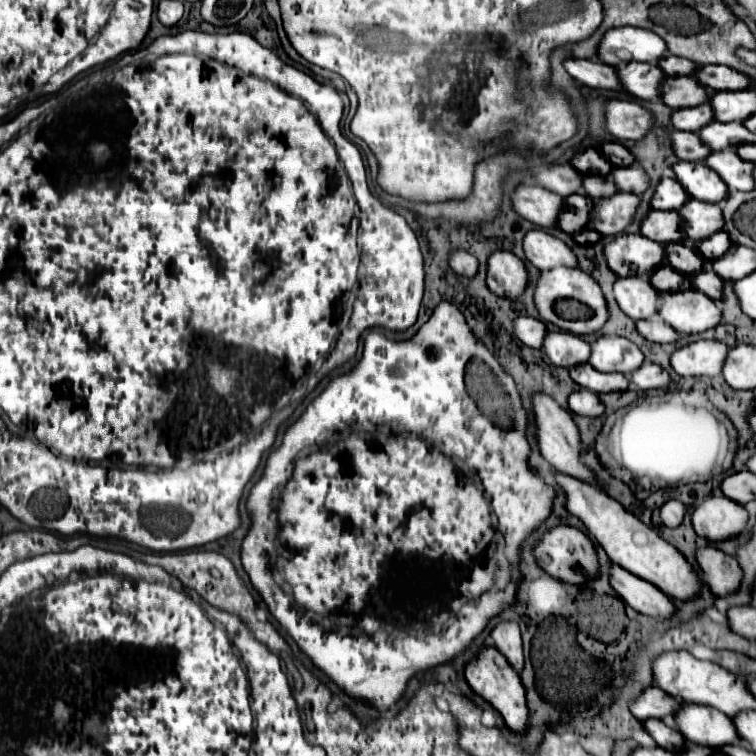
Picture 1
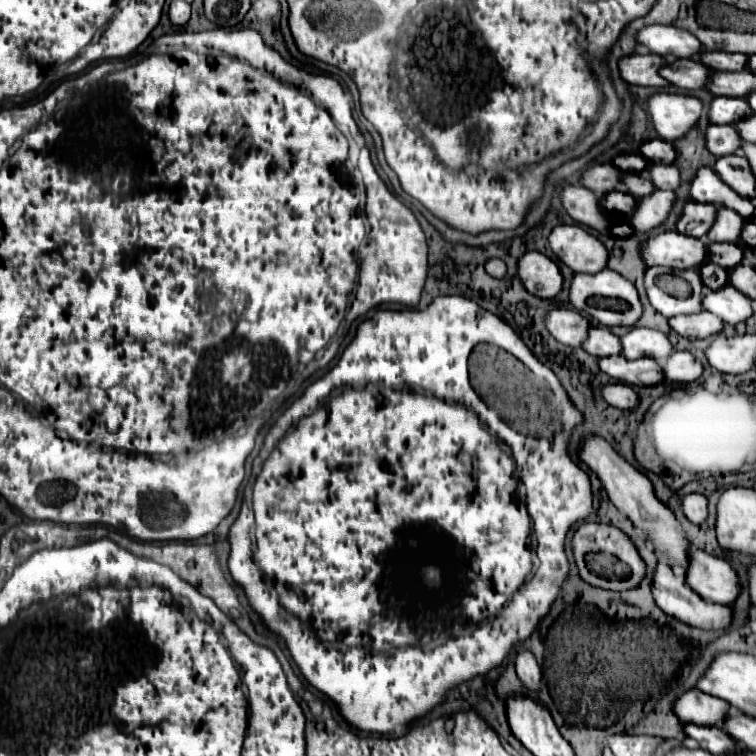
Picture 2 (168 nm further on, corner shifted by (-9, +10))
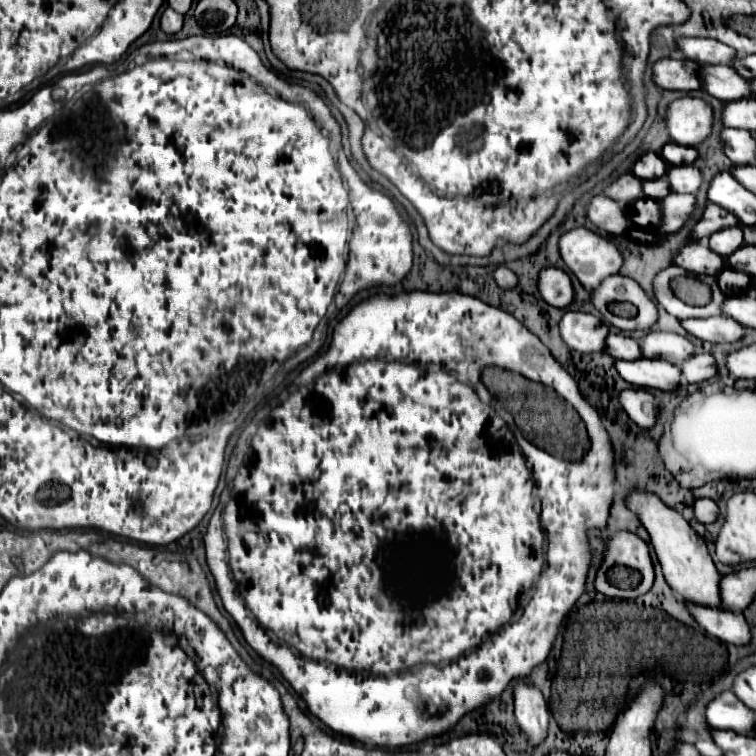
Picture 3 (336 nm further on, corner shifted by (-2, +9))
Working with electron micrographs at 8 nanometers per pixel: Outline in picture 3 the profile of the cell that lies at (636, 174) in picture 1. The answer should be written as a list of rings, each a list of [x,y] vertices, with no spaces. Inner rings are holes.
[[[671,165],[665,179],[669,181],[671,191],[675,193],[697,193],[703,183],[701,171],[695,165],[681,165],[681,167]]]

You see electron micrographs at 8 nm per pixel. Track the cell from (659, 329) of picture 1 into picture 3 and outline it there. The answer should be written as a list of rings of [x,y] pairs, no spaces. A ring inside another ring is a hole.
[[[707,317],[707,319],[687,319],[683,321],[687,333],[709,341],[709,343],[737,343],[745,337],[747,327],[739,325],[733,317]]]

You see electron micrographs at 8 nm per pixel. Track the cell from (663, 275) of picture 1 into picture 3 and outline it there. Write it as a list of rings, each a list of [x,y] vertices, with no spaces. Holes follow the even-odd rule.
[[[725,269],[719,273],[719,287],[723,289],[725,295],[735,295],[751,289],[753,277],[747,277],[747,273],[739,273],[735,269]]]

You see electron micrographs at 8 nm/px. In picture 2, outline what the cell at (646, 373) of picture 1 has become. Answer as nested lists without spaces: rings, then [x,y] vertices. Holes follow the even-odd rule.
[[[672,352],[662,364],[662,372],[670,382],[692,382],[702,374],[702,364],[690,352]]]

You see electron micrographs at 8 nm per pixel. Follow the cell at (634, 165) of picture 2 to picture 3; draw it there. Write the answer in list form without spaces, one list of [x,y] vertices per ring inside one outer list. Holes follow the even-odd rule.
[[[647,153],[643,159],[639,159],[633,165],[633,173],[645,181],[663,177],[663,173],[667,173],[667,169],[669,169],[669,165],[657,153]]]

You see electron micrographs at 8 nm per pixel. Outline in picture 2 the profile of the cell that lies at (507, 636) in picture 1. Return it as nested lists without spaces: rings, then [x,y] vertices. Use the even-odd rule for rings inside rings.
[[[524,648],[518,650],[518,654],[516,654],[516,672],[518,672],[518,678],[528,688],[534,688],[534,690],[538,688],[542,672],[540,672],[540,666],[538,666],[538,662],[536,662],[536,658],[530,650],[524,650]]]

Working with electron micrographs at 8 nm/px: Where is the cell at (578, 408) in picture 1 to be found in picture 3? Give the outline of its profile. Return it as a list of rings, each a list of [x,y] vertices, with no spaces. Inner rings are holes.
[[[625,389],[619,395],[619,401],[631,421],[635,421],[641,429],[651,429],[659,415],[659,401],[645,389]]]

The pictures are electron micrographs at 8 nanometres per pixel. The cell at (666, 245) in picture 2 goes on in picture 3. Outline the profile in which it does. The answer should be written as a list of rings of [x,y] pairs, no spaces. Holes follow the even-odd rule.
[[[705,241],[685,245],[681,253],[675,255],[673,263],[697,275],[717,275],[719,269],[727,267],[725,257],[713,253]]]

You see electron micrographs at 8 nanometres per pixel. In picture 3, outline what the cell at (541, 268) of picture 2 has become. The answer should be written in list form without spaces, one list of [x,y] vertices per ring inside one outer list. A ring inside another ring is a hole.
[[[547,267],[541,271],[539,291],[549,305],[559,309],[569,307],[571,301],[575,299],[575,291],[573,291],[569,275],[557,267]]]

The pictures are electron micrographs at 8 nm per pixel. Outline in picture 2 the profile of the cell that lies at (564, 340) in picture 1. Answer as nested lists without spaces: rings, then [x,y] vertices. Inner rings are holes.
[[[592,326],[588,330],[586,340],[582,342],[582,350],[596,358],[602,358],[602,356],[616,356],[620,354],[622,348],[620,348],[620,338],[614,336],[608,328]]]

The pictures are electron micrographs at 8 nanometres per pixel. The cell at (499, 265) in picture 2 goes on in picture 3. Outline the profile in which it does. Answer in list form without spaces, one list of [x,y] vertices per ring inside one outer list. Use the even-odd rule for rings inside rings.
[[[501,265],[501,267],[495,269],[495,281],[501,289],[513,289],[517,285],[517,275],[511,269]]]

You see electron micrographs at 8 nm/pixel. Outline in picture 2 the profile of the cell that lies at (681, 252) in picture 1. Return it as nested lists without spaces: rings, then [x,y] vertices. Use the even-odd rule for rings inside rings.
[[[708,242],[708,250],[710,250],[708,262],[714,262],[726,270],[738,266],[742,260],[742,248],[732,242]]]

